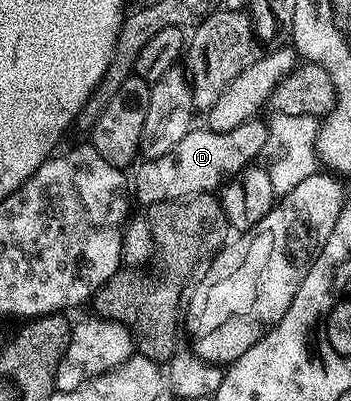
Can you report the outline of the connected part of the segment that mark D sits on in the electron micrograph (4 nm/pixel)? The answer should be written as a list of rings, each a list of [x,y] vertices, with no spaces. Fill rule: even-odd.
[[[254,118],[235,126],[235,130],[226,132],[212,132],[208,126],[194,127],[193,131],[171,150],[171,154],[163,154],[163,158],[142,163],[141,169],[137,172],[137,193],[136,199],[151,200],[158,203],[161,200],[178,200],[180,196],[194,196],[200,192],[213,192],[229,183],[230,180],[240,177],[254,162],[253,159],[259,157],[265,151],[265,144],[270,138],[270,129],[267,124],[261,121],[261,118]]]

